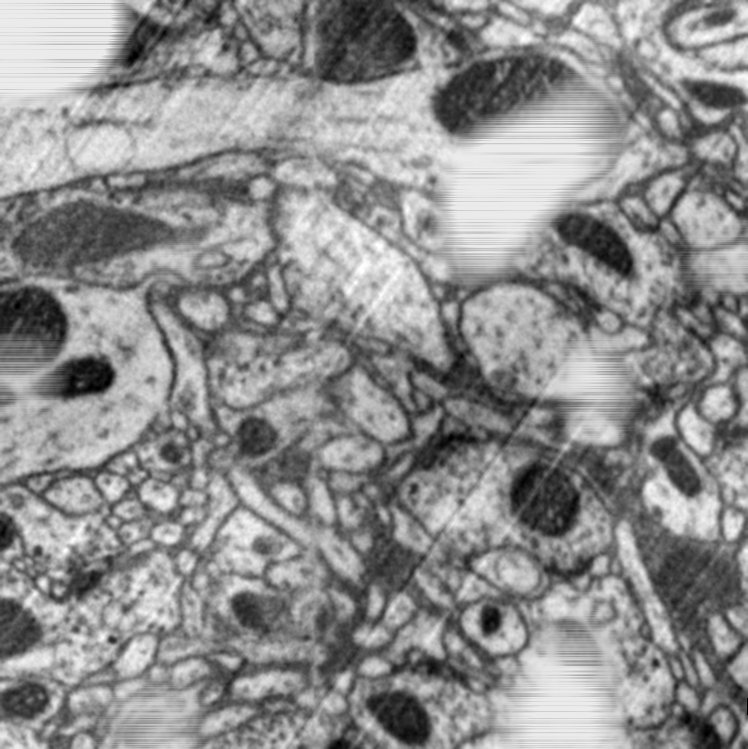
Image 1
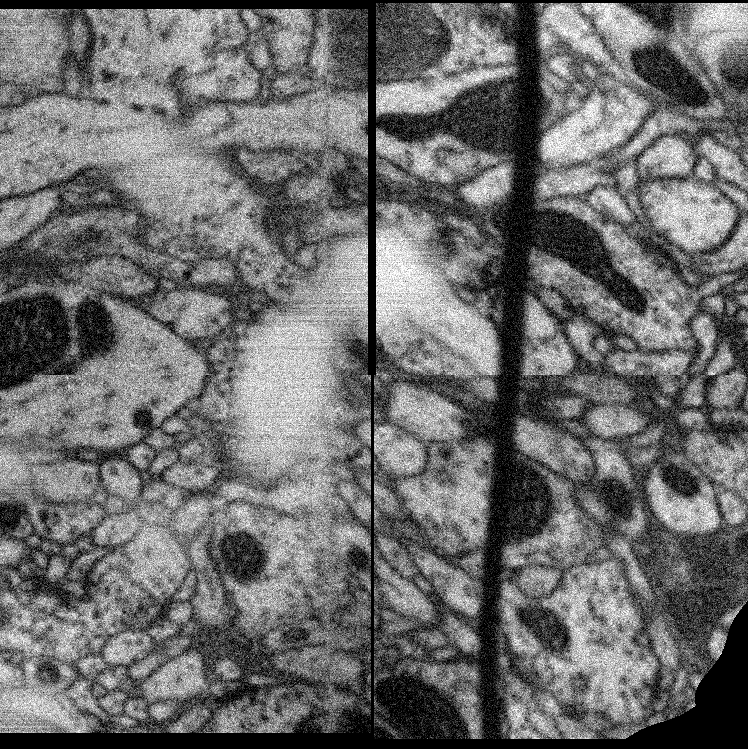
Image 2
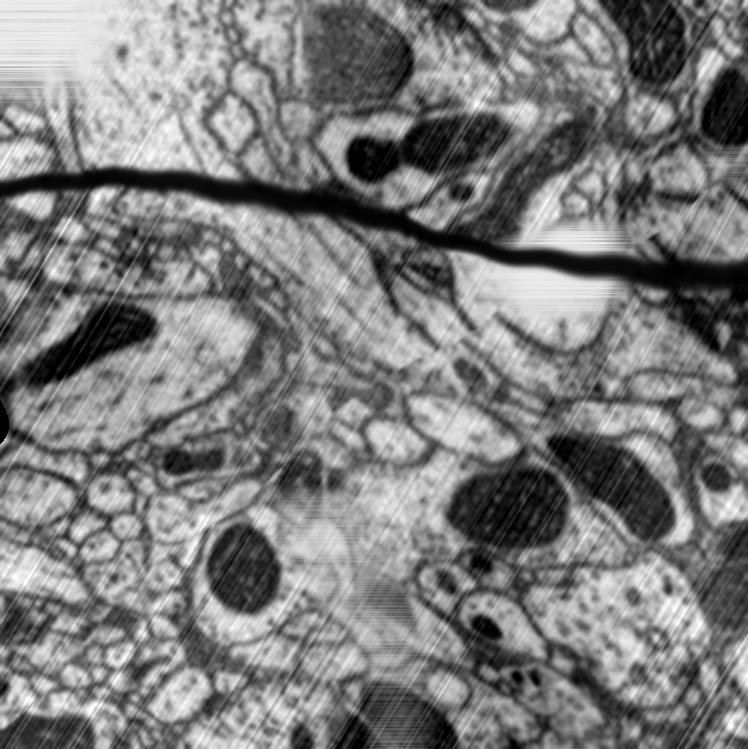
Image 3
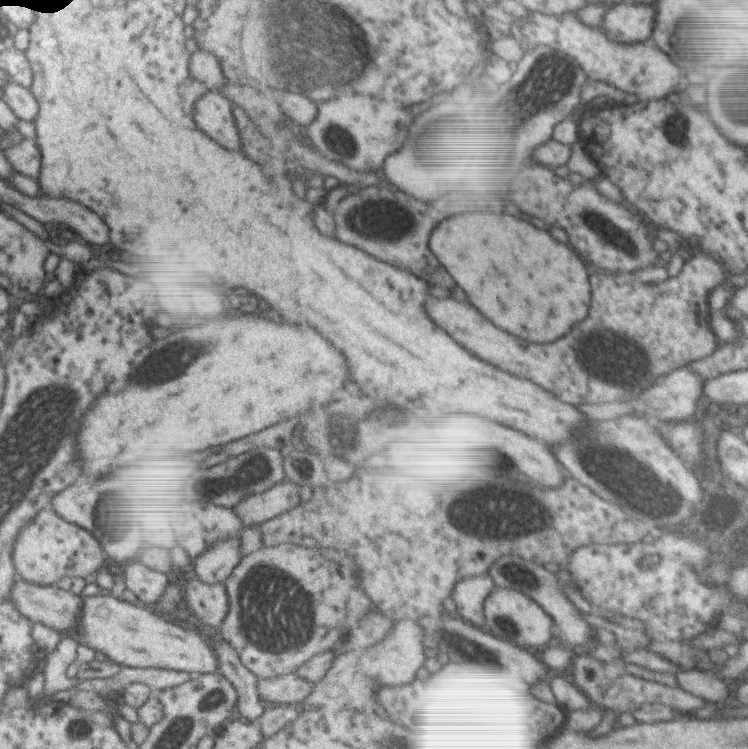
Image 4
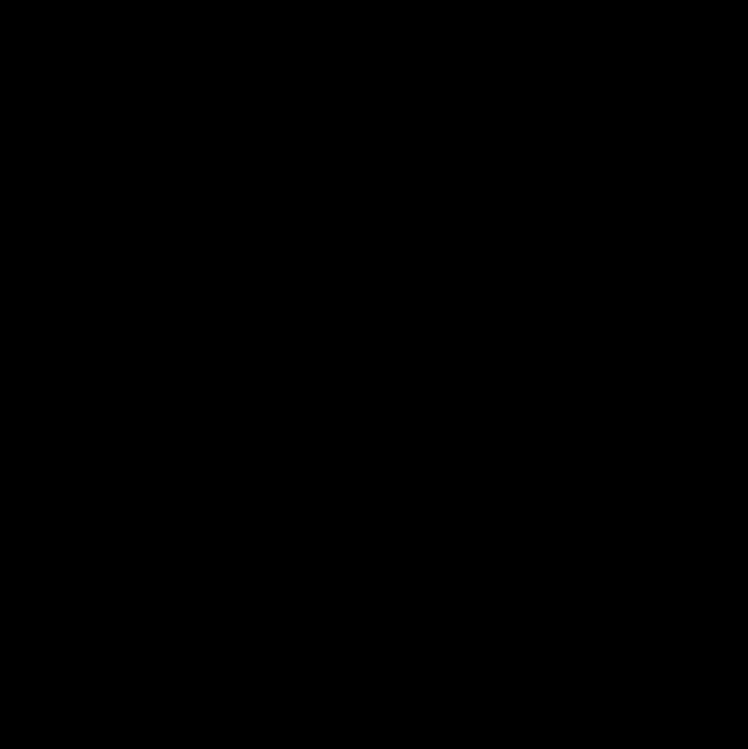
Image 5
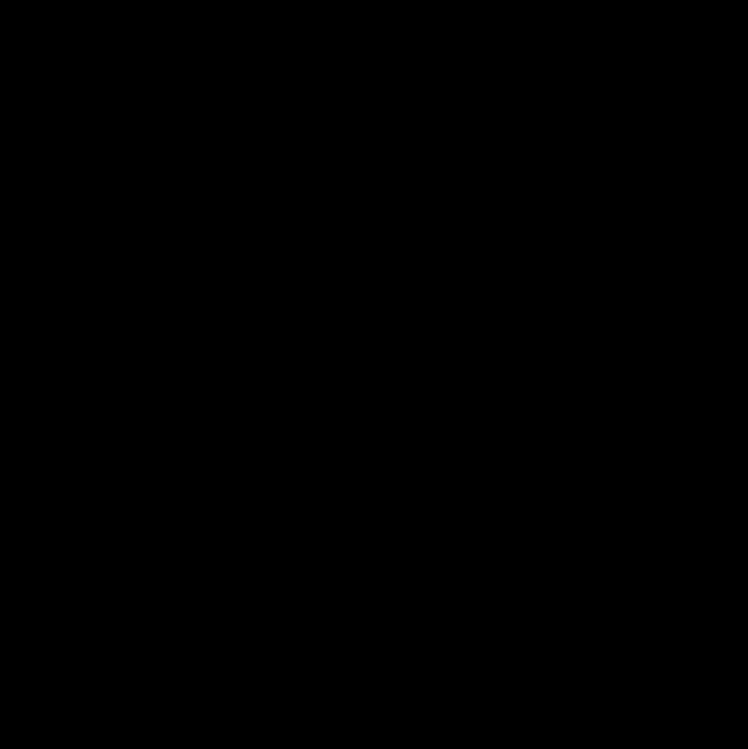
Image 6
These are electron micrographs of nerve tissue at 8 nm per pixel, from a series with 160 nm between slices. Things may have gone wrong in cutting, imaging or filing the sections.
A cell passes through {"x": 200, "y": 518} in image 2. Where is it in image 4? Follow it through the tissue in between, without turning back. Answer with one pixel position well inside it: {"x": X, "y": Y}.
{"x": 208, "y": 603}

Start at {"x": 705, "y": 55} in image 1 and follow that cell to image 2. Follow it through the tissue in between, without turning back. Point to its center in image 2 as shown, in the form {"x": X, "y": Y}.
{"x": 741, "y": 61}

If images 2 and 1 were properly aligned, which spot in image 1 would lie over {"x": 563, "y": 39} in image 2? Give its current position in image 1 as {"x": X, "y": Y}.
{"x": 588, "y": 37}

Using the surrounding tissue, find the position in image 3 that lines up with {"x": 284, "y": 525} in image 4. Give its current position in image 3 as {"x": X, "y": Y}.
{"x": 271, "y": 491}

